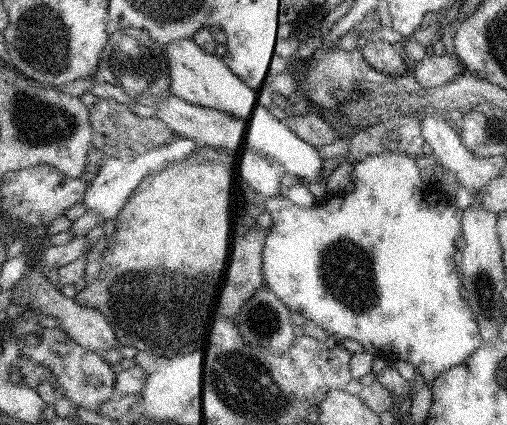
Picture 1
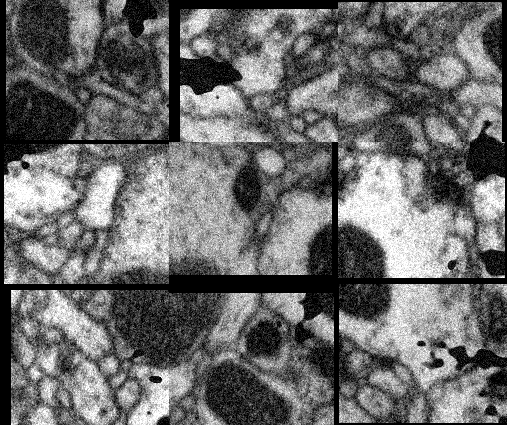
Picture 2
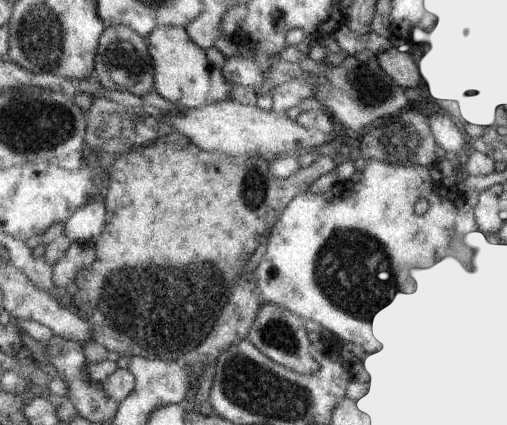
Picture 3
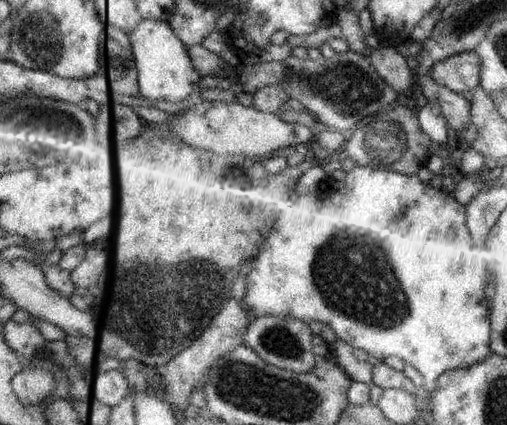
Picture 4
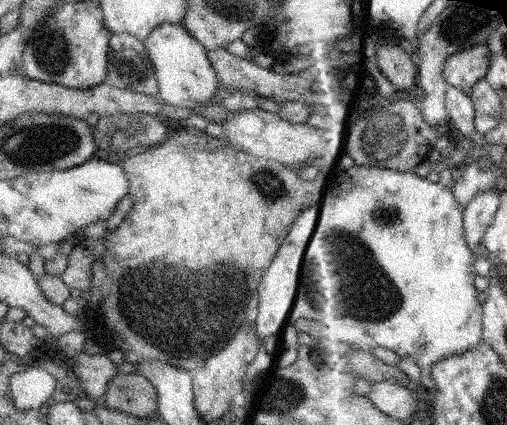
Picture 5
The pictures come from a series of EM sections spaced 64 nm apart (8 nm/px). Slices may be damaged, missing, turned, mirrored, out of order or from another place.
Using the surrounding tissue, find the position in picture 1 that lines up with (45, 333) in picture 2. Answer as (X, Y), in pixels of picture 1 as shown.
(36, 322)

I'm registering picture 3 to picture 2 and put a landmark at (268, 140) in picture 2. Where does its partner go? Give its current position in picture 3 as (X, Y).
(261, 128)

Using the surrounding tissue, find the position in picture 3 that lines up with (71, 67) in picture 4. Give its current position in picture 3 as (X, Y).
(71, 68)

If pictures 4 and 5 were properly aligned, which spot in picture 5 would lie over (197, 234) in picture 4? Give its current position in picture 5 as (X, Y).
(219, 240)

